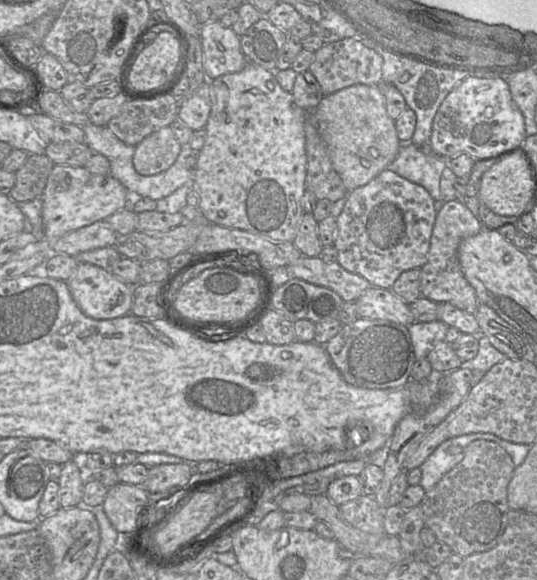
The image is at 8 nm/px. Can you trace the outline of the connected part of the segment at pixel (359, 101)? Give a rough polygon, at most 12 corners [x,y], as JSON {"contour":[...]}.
{"contour":[[379,85],[324,95],[316,128],[348,192],[403,143]]}

